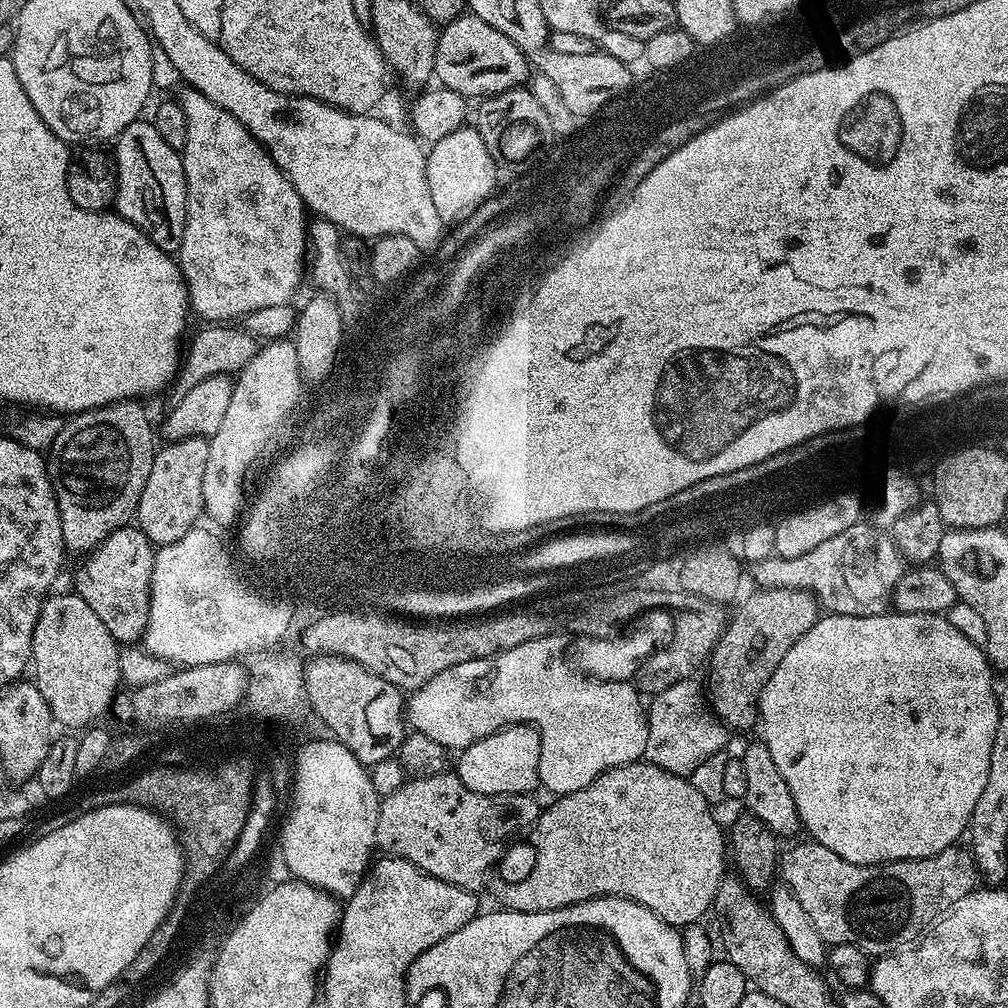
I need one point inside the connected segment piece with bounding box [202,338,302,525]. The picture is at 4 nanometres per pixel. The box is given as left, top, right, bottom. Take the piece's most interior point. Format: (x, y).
(269, 386)

